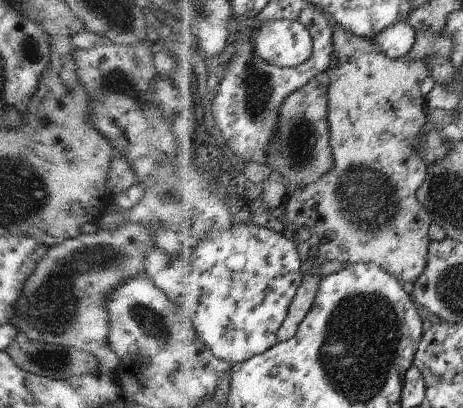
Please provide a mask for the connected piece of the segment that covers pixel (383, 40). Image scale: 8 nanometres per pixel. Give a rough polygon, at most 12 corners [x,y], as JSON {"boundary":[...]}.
{"boundary":[[409,21],[385,28],[375,40],[391,58],[403,58],[417,44]]}

